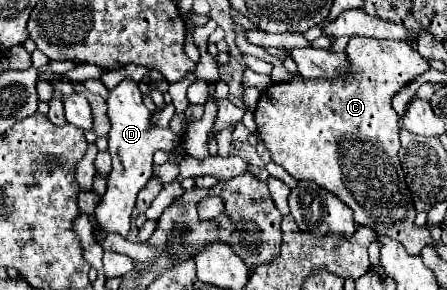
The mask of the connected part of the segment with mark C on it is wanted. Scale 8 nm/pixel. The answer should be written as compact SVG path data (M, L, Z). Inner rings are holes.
M349 39L345 49L349 67L335 79L305 81L293 77L293 81L273 83L261 91L255 123L257 133L271 159L281 165L289 175L299 179L313 179L319 187L337 195L355 213L355 223L371 227L377 235L389 235L405 245L407 253L419 255L431 239L429 229L415 227L415 207L411 203L411 191L407 191L405 175L399 163L399 117L391 107L393 95L411 83L417 75L429 69L429 61L423 59L409 43L393 39Z

